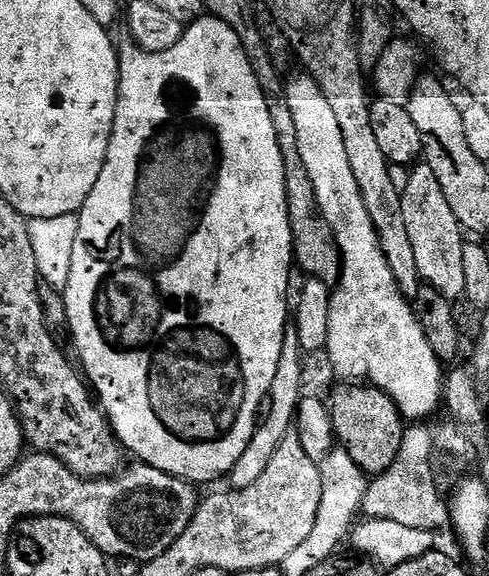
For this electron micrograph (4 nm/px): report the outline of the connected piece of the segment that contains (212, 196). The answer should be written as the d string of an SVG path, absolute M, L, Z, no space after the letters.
M213 16L194 19L168 52L144 52L132 40L126 40L123 46L121 43L118 50L118 107L108 156L77 216L72 272L64 291L66 320L78 349L77 361L80 366L82 361L81 369L114 435L129 453L131 450L138 457L135 459L139 463L183 478L185 482L199 484L225 479L252 440L260 421L260 411L276 377L276 368L280 368L280 352L284 348L288 325L286 297L290 294L290 266L292 270L295 261L284 188L284 156L276 140L276 128L272 128L270 104L240 44L240 36L236 36L224 20Z

